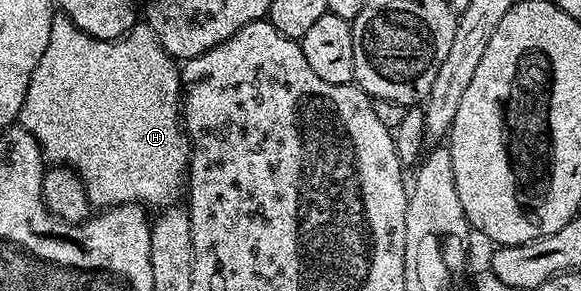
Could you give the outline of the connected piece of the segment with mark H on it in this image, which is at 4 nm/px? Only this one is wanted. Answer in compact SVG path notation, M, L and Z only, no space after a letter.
M136 24L124 37L116 41L92 38L75 26L73 30L55 30L50 28L50 44L46 44L46 52L42 60L38 60L38 68L34 68L34 76L28 85L28 95L20 109L19 125L31 132L44 151L45 159L52 164L69 166L79 174L88 193L89 203L96 208L121 206L124 202L143 204L145 207L169 207L181 201L186 190L186 175L190 161L190 143L182 125L182 83L177 59L170 57L162 48L162 44L154 36L147 24Z

